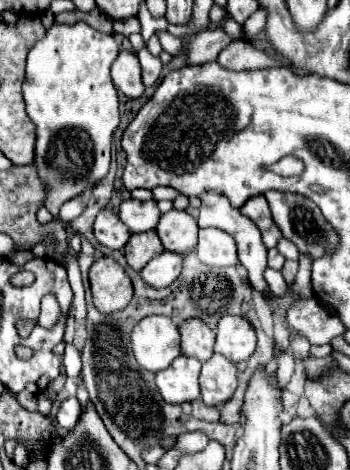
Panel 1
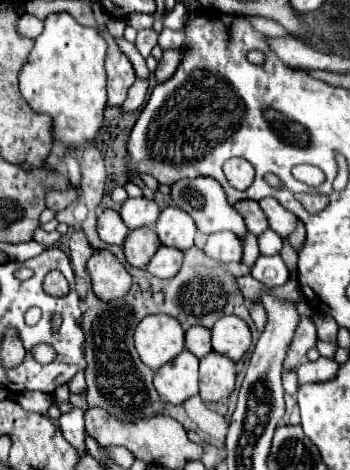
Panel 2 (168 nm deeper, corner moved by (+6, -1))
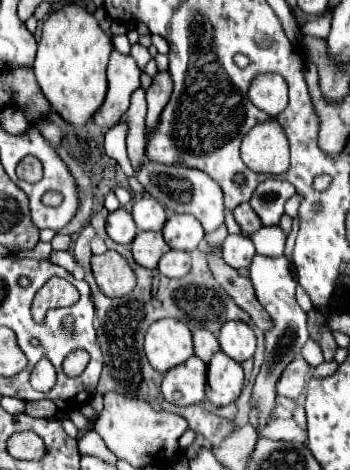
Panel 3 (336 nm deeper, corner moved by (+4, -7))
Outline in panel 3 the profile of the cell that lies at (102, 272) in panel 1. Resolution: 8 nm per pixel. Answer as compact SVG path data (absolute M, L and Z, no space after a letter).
M106 251L104 255L94 255L92 273L94 273L94 279L100 287L100 291L106 297L124 297L136 285L134 271L130 269L128 261L116 251Z

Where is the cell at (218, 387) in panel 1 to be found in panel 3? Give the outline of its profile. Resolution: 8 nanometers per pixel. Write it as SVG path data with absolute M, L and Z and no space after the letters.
M218 351L208 363L208 383L206 399L216 405L230 405L242 391L244 373L238 361L232 361L228 355Z

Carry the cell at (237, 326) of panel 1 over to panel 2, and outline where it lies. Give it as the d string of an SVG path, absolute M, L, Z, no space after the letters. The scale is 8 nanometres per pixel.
M234 315L220 317L212 327L212 349L230 357L232 361L242 359L250 347L250 341L252 337L248 325Z

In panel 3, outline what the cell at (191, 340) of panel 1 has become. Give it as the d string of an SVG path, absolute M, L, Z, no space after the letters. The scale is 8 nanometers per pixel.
M200 329L194 333L194 353L202 359L202 361L210 361L210 357L220 351L220 345L218 345L218 339L216 335L212 335L210 331L206 329Z

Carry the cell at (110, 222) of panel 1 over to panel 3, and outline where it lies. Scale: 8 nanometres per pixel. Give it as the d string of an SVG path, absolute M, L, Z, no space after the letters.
M118 209L110 213L106 219L106 233L116 243L124 243L124 245L132 243L132 239L136 237L136 225L132 215L126 209Z

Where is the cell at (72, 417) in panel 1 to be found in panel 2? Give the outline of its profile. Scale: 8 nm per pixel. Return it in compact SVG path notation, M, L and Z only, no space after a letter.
M72 409L70 413L64 413L60 417L60 431L64 433L64 439L80 453L88 453L86 451L86 431L84 431L84 411L82 409Z

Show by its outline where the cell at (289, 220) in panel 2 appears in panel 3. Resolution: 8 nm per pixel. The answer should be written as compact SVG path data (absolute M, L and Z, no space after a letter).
M264 181L256 187L250 205L252 209L258 213L258 217L262 219L264 225L272 227L280 223L282 211L284 211L284 203L294 195L294 185L288 181Z

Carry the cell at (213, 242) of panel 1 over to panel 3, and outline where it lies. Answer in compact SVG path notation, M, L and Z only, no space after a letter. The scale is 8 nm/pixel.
M228 235L222 243L222 259L234 269L248 269L254 255L254 243L246 235Z

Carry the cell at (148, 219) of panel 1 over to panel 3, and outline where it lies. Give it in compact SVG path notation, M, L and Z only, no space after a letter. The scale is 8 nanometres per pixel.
M144 195L142 199L134 201L132 217L140 231L162 231L162 225L166 221L166 211L156 199Z

